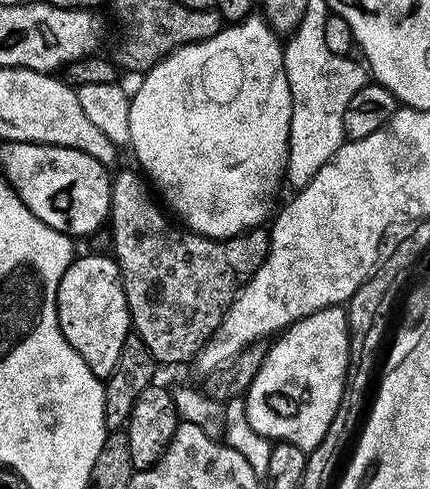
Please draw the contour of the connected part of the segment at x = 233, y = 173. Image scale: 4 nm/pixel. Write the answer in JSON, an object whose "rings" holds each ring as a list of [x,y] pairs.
{"rings":[[[229,24],[224,25],[209,40],[191,42],[187,46],[177,48],[172,54],[167,54],[160,62],[155,63],[150,70],[142,75],[143,83],[136,88],[135,94],[130,95],[129,101],[129,136],[130,149],[135,149],[135,158],[140,162],[142,173],[153,183],[154,189],[163,193],[162,201],[168,207],[179,213],[178,221],[195,234],[204,234],[206,238],[232,238],[234,234],[242,234],[245,230],[258,227],[268,221],[272,213],[271,205],[275,202],[275,193],[279,190],[279,181],[282,183],[287,168],[287,145],[289,144],[289,124],[291,123],[291,93],[289,80],[283,68],[263,68],[255,66],[261,64],[259,60],[239,60],[239,52],[245,44],[241,44],[241,36],[237,32],[229,32]]]}

